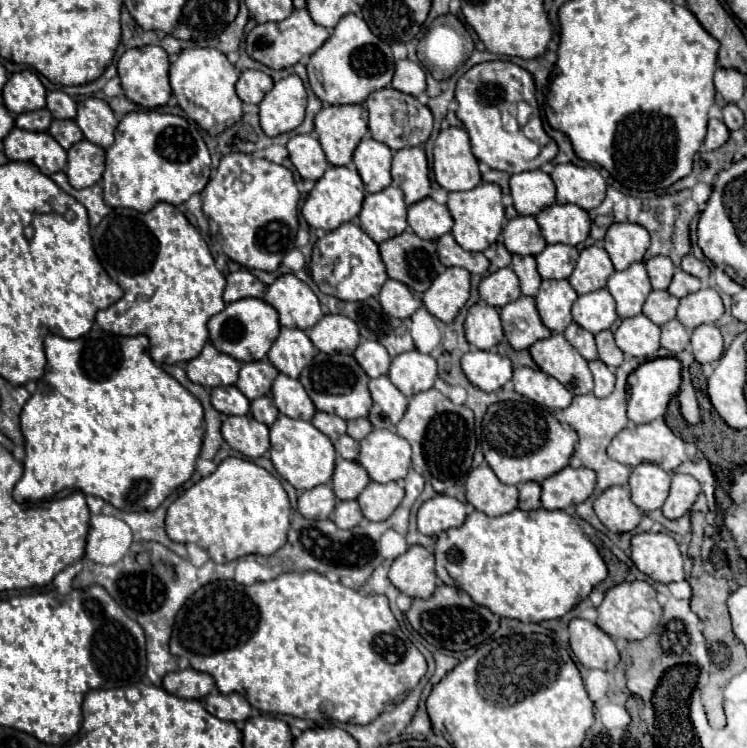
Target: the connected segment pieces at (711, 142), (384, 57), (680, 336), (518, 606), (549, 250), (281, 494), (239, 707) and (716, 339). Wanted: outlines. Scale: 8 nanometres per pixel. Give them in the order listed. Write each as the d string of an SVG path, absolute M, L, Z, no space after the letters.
M711 118L711 120L709 120L709 126L707 126L707 136L705 136L705 142L703 142L705 150L717 150L717 148L723 146L727 140L729 140L729 130L727 130L727 126L725 126L721 120Z
M345 14L333 28L329 40L311 54L307 64L309 86L321 102L327 104L361 104L373 90L389 86L395 60L391 48L381 42L355 14Z
M669 320L661 326L661 346L669 352L681 352L689 346L689 330L679 320Z
M511 510L503 516L489 518L483 512L467 516L463 526L449 528L437 536L435 542L435 572L445 584L465 590L475 604L483 604L501 618L515 618L521 622L543 622L561 618L573 606L589 596L593 586L607 578L607 566L597 548L585 538L579 524L563 510Z
M549 244L541 254L535 256L537 272L541 278L551 278L551 280L569 278L575 268L577 256L579 252L575 246Z
M225 458L217 470L211 476L201 478L197 484L187 488L169 508L167 508L167 518L165 518L165 528L171 540L183 542L183 544L197 544L199 548L207 550L209 556L223 564L237 560L241 556L249 554L263 554L269 556L275 550L279 550L287 542L287 530L289 530L289 498L281 486L281 482L269 474L265 468L243 460L243 458Z
M213 690L203 702L205 702L207 712L211 712L213 716L217 716L221 720L245 722L251 714L251 704L247 704L247 700L235 692L233 694L221 694L221 692Z
M701 324L691 332L691 352L697 362L715 362L723 354L723 338L715 324Z

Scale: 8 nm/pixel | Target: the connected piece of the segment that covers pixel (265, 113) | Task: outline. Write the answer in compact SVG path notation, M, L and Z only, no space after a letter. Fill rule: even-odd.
M297 74L281 78L259 104L261 128L267 136L295 130L305 116L307 94Z

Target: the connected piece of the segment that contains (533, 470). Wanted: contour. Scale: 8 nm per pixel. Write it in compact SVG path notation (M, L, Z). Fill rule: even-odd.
M497 402L491 404L483 418L483 442L481 450L485 454L487 464L497 474L503 484L519 484L519 482L541 482L569 464L573 448L577 444L577 432L565 428L557 418L553 418L543 406L533 402Z

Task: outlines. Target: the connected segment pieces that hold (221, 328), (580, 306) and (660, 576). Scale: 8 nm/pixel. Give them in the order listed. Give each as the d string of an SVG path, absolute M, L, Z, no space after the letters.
M259 298L237 300L235 304L227 304L225 310L215 314L209 320L209 338L219 348L219 352L235 356L239 362L261 360L267 356L273 340L279 334L279 318L277 310Z
M605 288L589 292L587 296L579 296L571 308L571 314L581 328L593 334L607 330L617 320L615 300Z
M643 532L631 538L631 560L651 580L669 584L685 578L677 542L663 532Z

